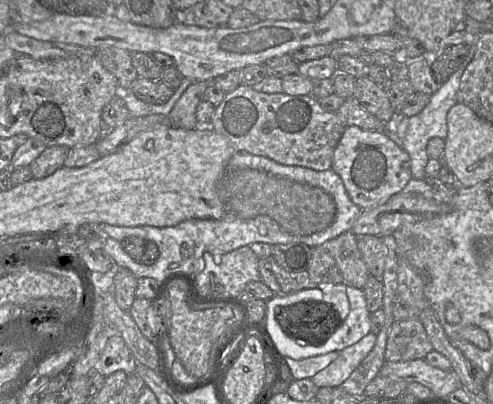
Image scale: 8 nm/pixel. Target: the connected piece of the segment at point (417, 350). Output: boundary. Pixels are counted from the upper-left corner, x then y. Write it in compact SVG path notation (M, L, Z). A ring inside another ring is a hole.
M418 318L395 321L387 337L385 361L424 359L432 350L432 343Z

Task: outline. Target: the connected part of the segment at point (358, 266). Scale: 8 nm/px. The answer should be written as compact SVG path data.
M351 231L344 232L338 237L313 248L312 259L307 272L315 284L345 285L362 290L370 277L369 269L357 245L357 236Z

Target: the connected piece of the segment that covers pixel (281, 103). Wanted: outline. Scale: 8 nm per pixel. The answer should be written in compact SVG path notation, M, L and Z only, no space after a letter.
M247 85L226 93L214 111L210 127L227 137L236 152L248 152L283 165L316 171L332 168L334 151L346 128L336 113L325 111L311 95L268 94Z

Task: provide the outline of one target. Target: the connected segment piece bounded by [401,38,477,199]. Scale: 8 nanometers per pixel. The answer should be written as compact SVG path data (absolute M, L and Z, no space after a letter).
M477 38L472 44L470 44L469 54L465 62L460 67L460 69L456 71L445 84L440 86L434 94L431 95L430 101L425 106L425 108L419 114L410 117L409 121L407 121L407 124L403 128L402 131L404 138L401 141L401 147L408 153L411 159L412 178L401 192L418 193L424 196L425 198L434 199L433 191L430 185L425 180L426 178L425 167L429 160L427 154L427 143L433 137L442 138L444 140L446 139L448 134L447 114L448 111L456 103L458 103L457 93L460 87L461 77L475 55L476 46L477 46Z

